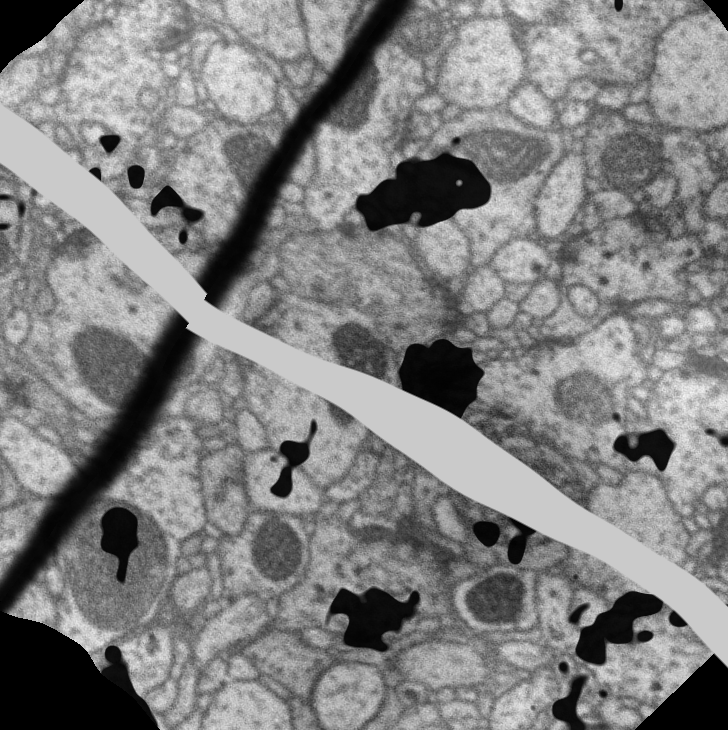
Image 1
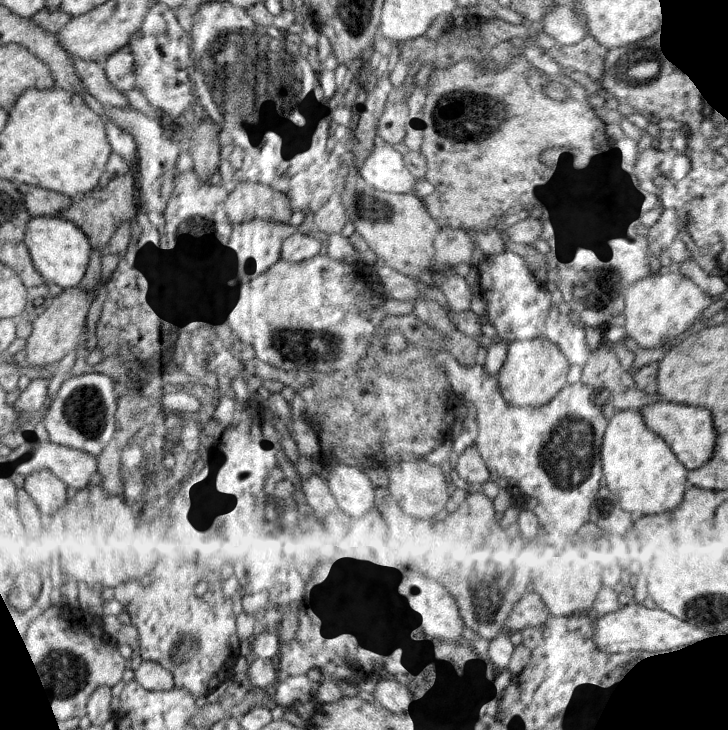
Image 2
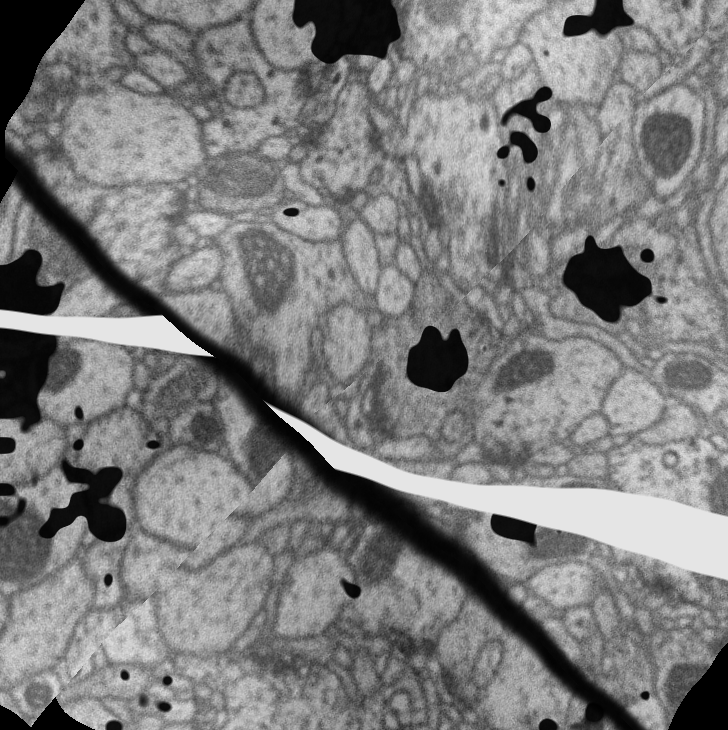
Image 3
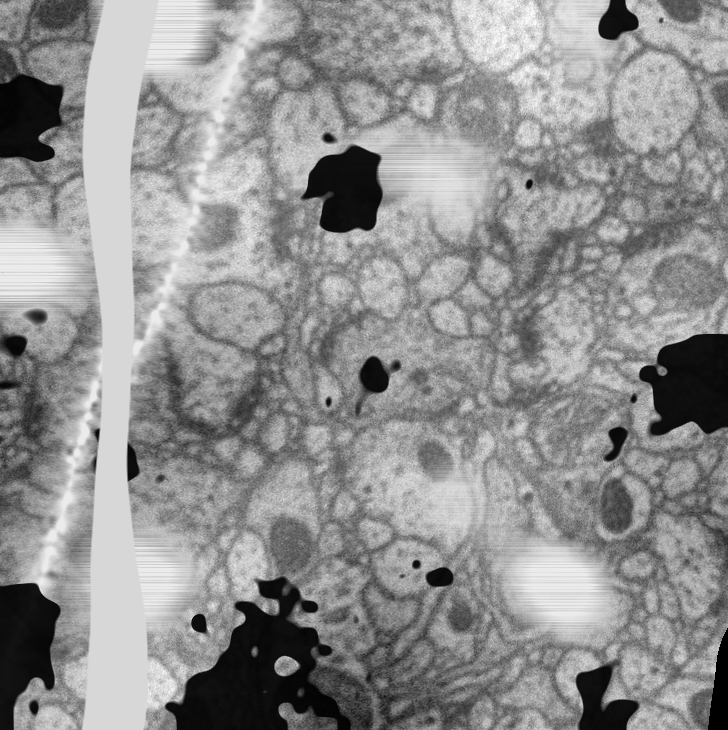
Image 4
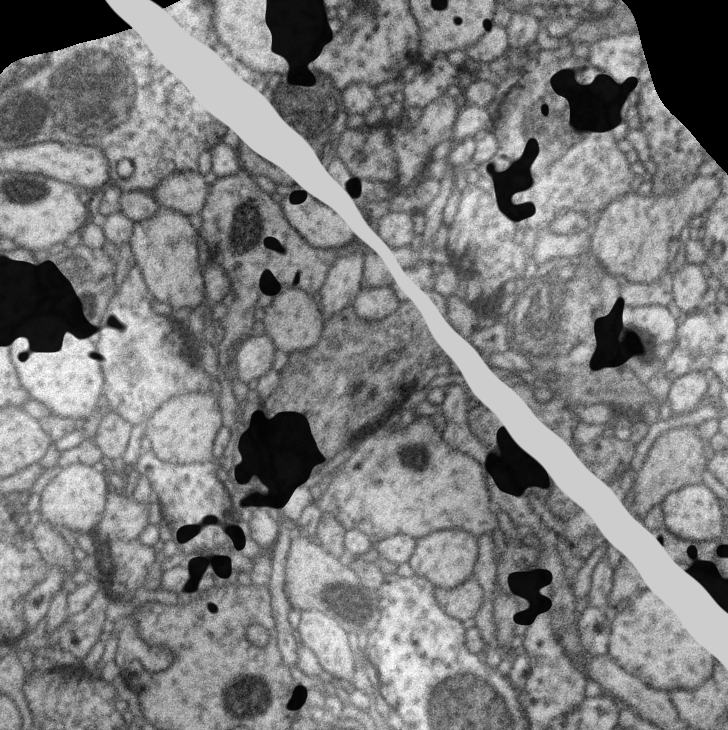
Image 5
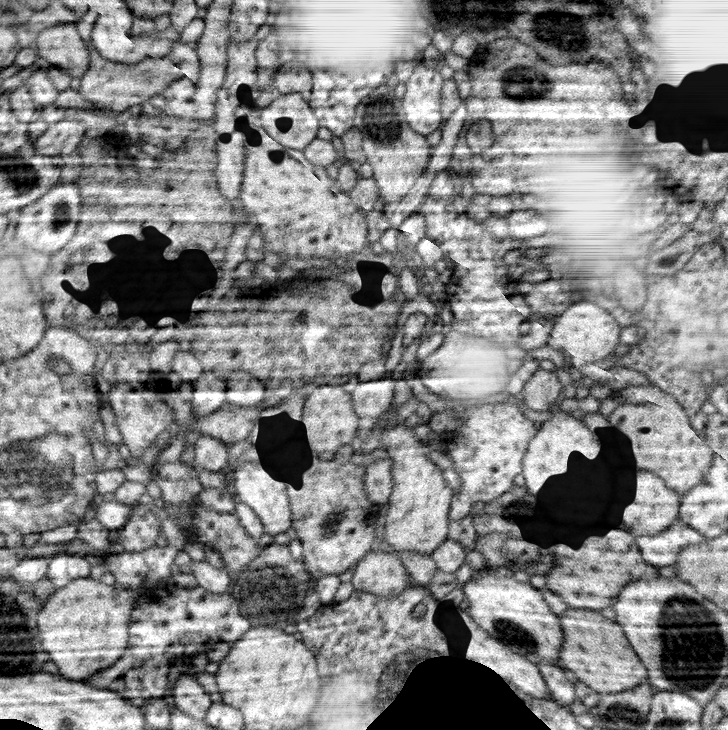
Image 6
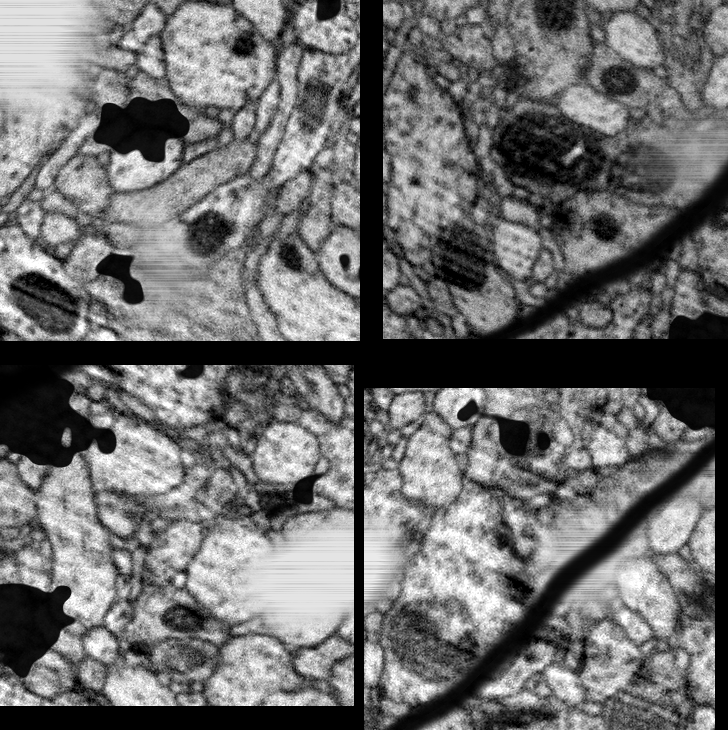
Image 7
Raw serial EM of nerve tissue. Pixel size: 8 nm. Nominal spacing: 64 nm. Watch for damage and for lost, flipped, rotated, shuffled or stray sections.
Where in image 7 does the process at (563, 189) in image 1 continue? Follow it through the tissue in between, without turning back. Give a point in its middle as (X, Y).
(643, 588)

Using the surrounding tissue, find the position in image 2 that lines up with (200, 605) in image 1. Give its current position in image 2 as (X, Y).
(187, 144)

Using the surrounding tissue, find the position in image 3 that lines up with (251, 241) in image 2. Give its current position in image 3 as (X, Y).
(638, 405)

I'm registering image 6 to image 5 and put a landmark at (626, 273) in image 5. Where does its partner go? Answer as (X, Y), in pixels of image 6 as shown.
(27, 285)

